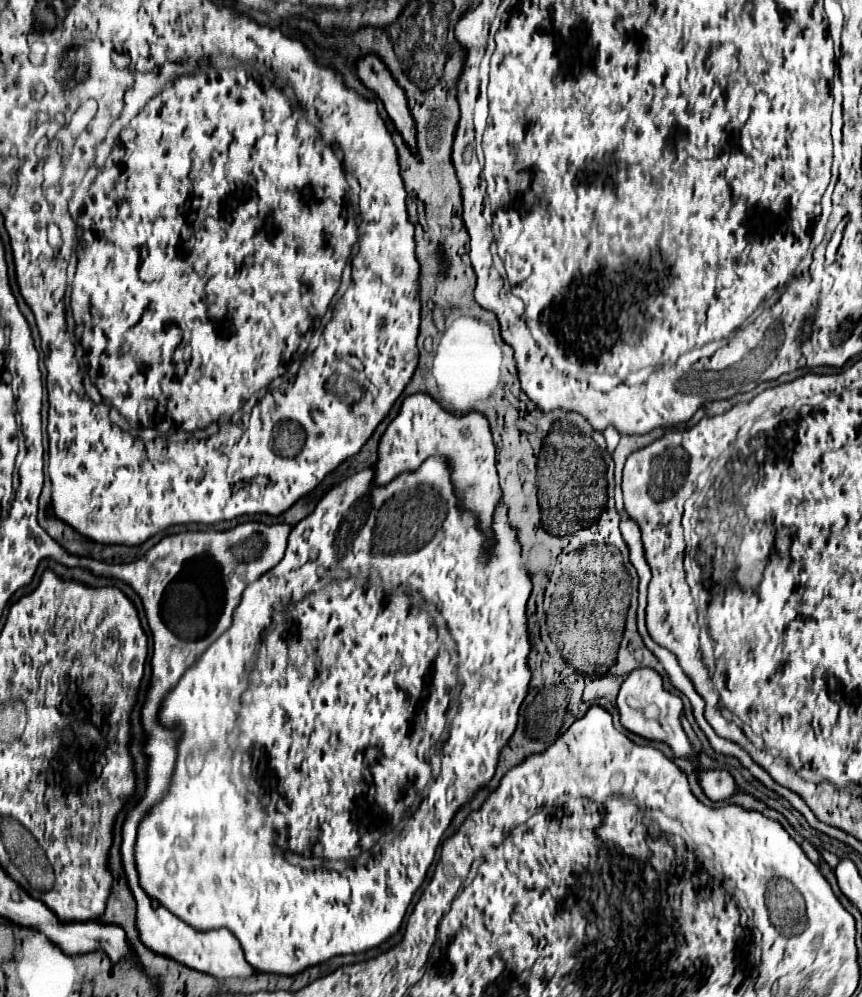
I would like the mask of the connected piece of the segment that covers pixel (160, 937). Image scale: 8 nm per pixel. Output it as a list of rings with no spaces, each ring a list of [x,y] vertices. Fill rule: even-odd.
[[[137,830],[133,834],[121,834],[121,864],[125,866],[127,884],[129,890],[137,902],[137,914],[135,914],[135,928],[139,932],[139,940],[155,954],[161,954],[169,960],[175,960],[177,964],[183,964],[187,968],[193,968],[197,972],[205,972],[217,980],[227,980],[227,978],[249,978],[255,974],[255,970],[247,964],[241,944],[237,938],[227,930],[227,928],[217,928],[217,930],[195,930],[183,920],[175,918],[167,908],[157,906],[155,900],[147,898],[147,894],[141,890],[139,880],[137,880],[137,870],[133,864],[133,844],[135,844]]]

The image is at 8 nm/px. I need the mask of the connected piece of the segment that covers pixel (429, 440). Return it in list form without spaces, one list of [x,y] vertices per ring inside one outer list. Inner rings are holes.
[[[429,394],[407,396],[401,404],[401,412],[389,424],[381,438],[379,460],[375,464],[375,482],[383,486],[401,472],[417,470],[425,458],[437,454],[445,456],[453,466],[453,484],[461,498],[461,508],[475,510],[481,528],[489,530],[495,504],[501,498],[501,488],[495,470],[495,446],[489,422],[481,412],[453,416],[451,412],[441,408]]]

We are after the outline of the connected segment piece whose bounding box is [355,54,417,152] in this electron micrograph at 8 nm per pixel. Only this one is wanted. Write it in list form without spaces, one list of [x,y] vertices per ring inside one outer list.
[[[375,54],[355,60],[355,66],[357,66],[357,74],[359,74],[359,80],[363,82],[363,86],[373,90],[379,96],[379,100],[383,102],[391,122],[395,124],[397,132],[403,136],[407,148],[411,152],[417,152],[415,120],[407,108],[405,92],[401,90],[401,86],[397,86],[391,72],[387,70],[387,66]]]

